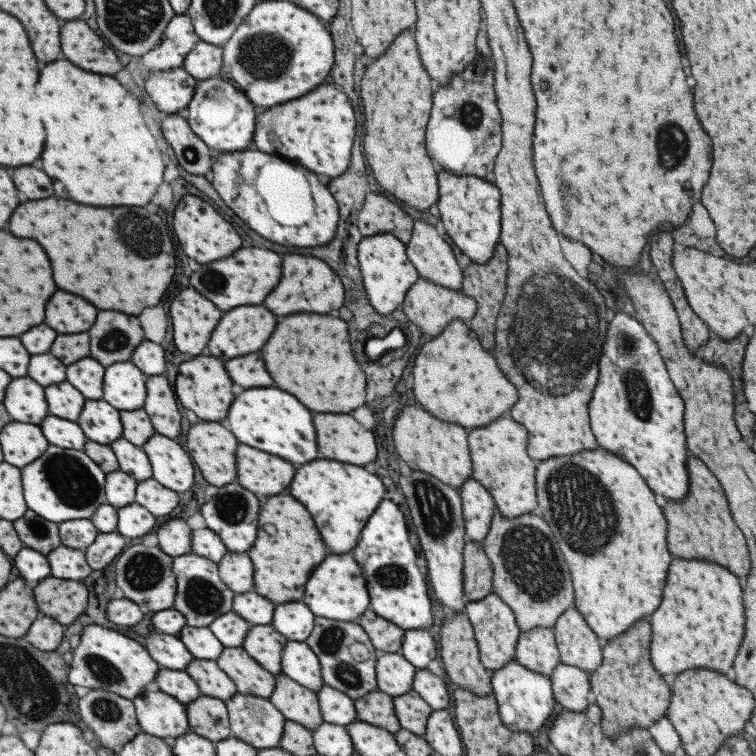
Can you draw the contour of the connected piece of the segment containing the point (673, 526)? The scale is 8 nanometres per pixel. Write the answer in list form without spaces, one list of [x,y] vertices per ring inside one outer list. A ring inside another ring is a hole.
[[[691,454],[686,456],[686,466],[688,484],[687,496],[679,499],[677,504],[675,501],[667,501],[662,509],[662,514],[667,520],[667,550],[679,558],[705,558],[705,560],[713,560],[725,568],[729,568],[735,576],[745,576],[749,570],[749,558],[747,558],[747,548],[745,548],[745,540],[739,532],[739,528],[733,524],[729,509],[725,504],[725,495],[721,485],[709,471],[708,467],[700,460]]]

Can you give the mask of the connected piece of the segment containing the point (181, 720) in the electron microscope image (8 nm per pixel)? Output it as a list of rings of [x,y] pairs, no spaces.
[[[145,691],[131,699],[141,732],[157,738],[177,738],[188,728],[183,706],[163,692]]]

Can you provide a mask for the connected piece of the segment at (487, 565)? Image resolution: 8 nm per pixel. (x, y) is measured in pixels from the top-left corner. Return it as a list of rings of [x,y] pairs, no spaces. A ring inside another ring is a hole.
[[[465,539],[463,545],[463,595],[469,601],[479,600],[492,592],[492,566],[482,544]]]

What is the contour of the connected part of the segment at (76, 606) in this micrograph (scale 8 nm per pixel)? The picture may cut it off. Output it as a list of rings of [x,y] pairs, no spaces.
[[[45,578],[33,588],[33,594],[39,612],[67,626],[85,610],[88,592],[81,582]]]

